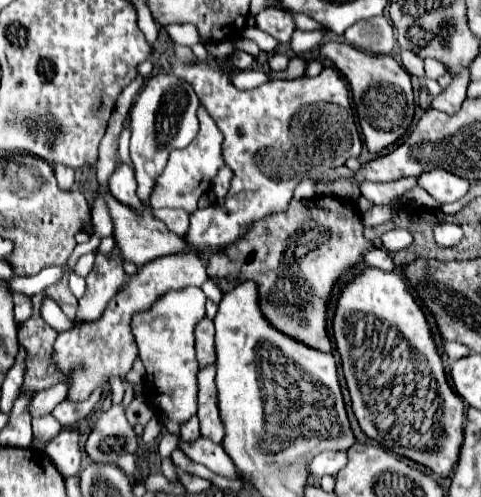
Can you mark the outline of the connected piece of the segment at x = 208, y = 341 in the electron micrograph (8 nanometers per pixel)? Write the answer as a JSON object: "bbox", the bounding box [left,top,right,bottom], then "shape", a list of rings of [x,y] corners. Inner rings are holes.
{"bbox":[195,318,216,367],"shape":[[[203,318],[195,328],[195,350],[199,367],[216,361],[215,328],[213,321]]]}

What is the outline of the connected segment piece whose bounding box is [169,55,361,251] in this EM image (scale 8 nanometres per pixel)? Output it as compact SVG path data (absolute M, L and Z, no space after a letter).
M173 55L169 57L169 67L171 73L175 73L179 79L185 79L195 89L201 105L209 111L217 127L221 127L225 135L223 157L225 163L235 171L231 189L223 203L199 209L191 215L191 225L185 239L189 239L193 247L217 247L217 251L221 251L221 247L229 247L229 243L235 243L255 221L283 213L293 199L295 187L303 179L319 179L325 171L343 165L349 159L343 157L343 153L361 153L361 139L351 111L351 93L341 73L333 67L325 67L317 77L299 77L291 81L275 79L249 91L239 91L231 83L231 69L227 69L225 59L215 55L207 55L207 61L197 57L193 61L181 61Z

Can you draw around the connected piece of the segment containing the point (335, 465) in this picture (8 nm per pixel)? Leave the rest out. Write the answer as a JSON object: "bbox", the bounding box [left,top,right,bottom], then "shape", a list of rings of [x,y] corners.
{"bbox":[309,451,347,477],"shape":[[[323,451],[321,455],[317,455],[311,465],[309,465],[309,473],[313,477],[323,477],[323,475],[337,475],[347,463],[347,453],[343,451]]]}

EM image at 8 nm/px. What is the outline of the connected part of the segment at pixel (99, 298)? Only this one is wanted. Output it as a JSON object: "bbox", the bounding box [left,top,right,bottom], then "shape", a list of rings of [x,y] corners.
{"bbox":[75,251,127,321],"shape":[[[113,251],[113,257],[107,259],[101,253],[95,259],[93,271],[87,275],[87,291],[79,299],[79,309],[75,321],[81,319],[97,319],[101,311],[105,311],[105,303],[109,303],[111,295],[117,295],[117,287],[127,279],[123,271],[123,261],[119,251]]]}

